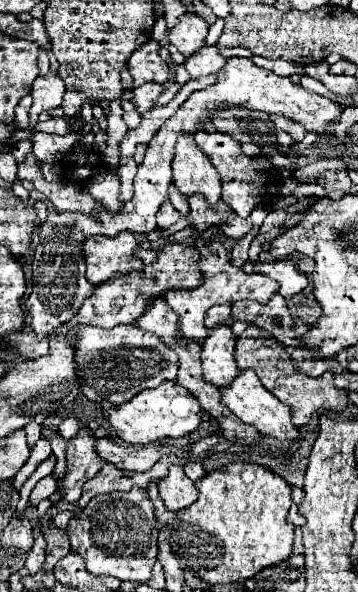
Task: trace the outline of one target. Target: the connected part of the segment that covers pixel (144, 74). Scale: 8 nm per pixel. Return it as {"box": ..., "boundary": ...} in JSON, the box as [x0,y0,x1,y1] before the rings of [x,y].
{"box":[128,38,170,86],"boundary":[[[150,38],[146,44],[142,44],[130,56],[128,70],[130,70],[136,86],[144,84],[146,80],[152,80],[152,82],[170,80],[170,70],[166,66],[166,62],[158,56],[158,48],[160,48],[160,44]]]}

